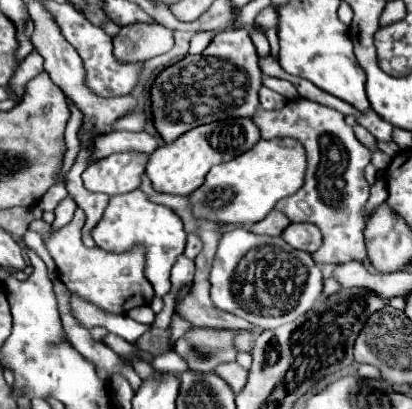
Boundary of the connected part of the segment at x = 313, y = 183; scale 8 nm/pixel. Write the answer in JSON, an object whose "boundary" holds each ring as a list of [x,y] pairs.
{"boundary":[[[308,99],[288,101],[278,111],[260,109],[254,115],[264,139],[274,137],[294,137],[304,143],[308,155],[308,171],[304,179],[304,189],[288,199],[282,199],[276,209],[284,211],[294,223],[312,223],[322,231],[324,245],[312,259],[316,263],[342,265],[348,261],[364,261],[364,205],[370,197],[370,183],[364,179],[364,167],[372,159],[372,151],[364,147],[350,125],[346,125],[344,115],[336,109],[324,107]]]}

